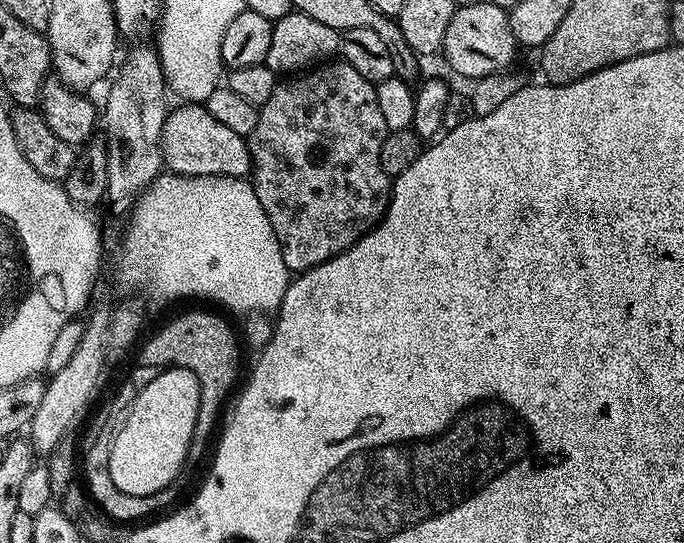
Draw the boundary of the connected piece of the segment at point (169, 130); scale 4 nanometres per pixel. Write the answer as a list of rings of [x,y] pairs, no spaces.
[[[184,102],[167,113],[160,134],[160,154],[171,171],[181,175],[222,175],[247,177],[252,171],[252,156],[245,137],[234,134],[214,119],[200,102]]]

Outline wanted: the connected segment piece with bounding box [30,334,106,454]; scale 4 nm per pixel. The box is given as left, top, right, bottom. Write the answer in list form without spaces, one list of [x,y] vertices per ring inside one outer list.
[[[86,334],[82,338],[82,346],[78,346],[74,358],[57,372],[51,373],[50,379],[44,385],[42,402],[38,402],[38,410],[34,410],[34,418],[30,425],[30,443],[37,453],[47,454],[58,446],[62,434],[76,432],[83,422],[92,399],[96,396],[96,387],[100,384],[100,370],[106,357],[106,340],[103,335]]]

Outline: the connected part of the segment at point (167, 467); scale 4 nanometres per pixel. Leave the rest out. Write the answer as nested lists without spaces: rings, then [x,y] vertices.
[[[165,367],[134,398],[132,409],[121,429],[111,437],[106,474],[131,496],[149,496],[171,489],[172,479],[184,468],[188,451],[194,448],[192,435],[200,409],[199,379],[190,371]]]

